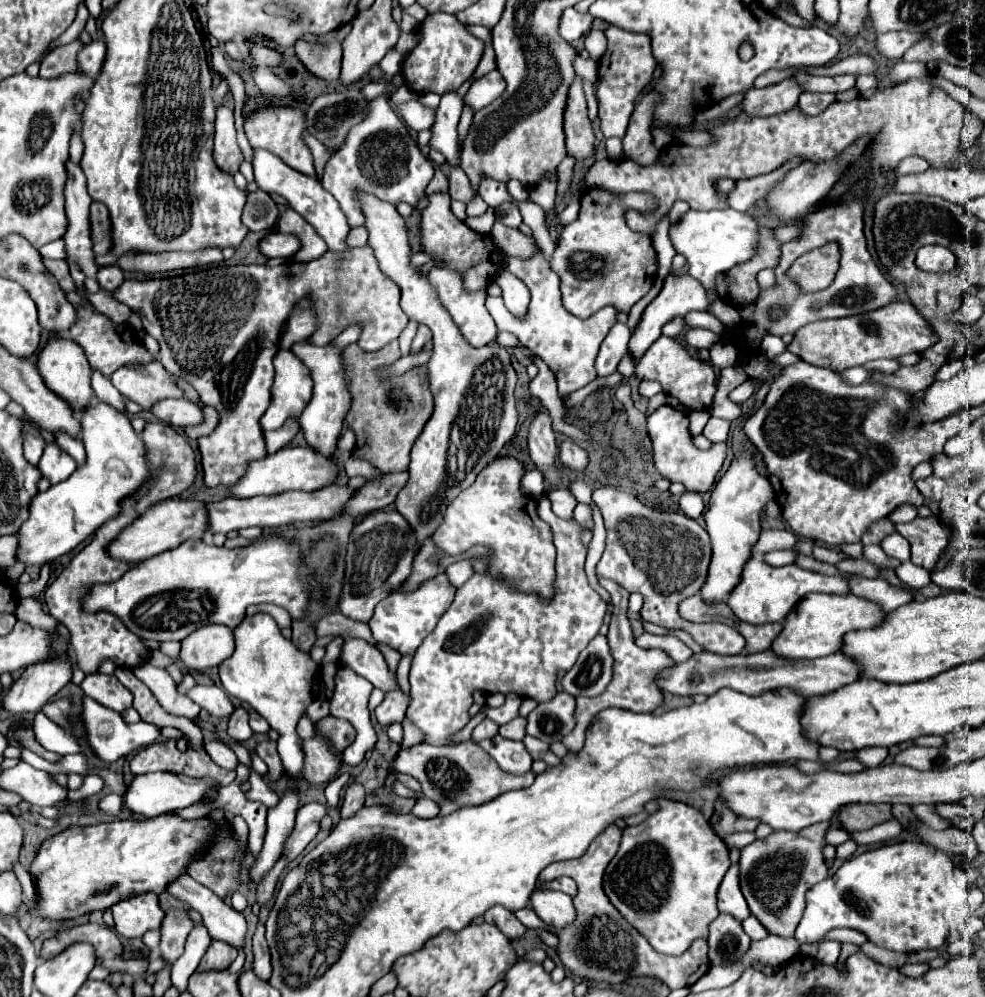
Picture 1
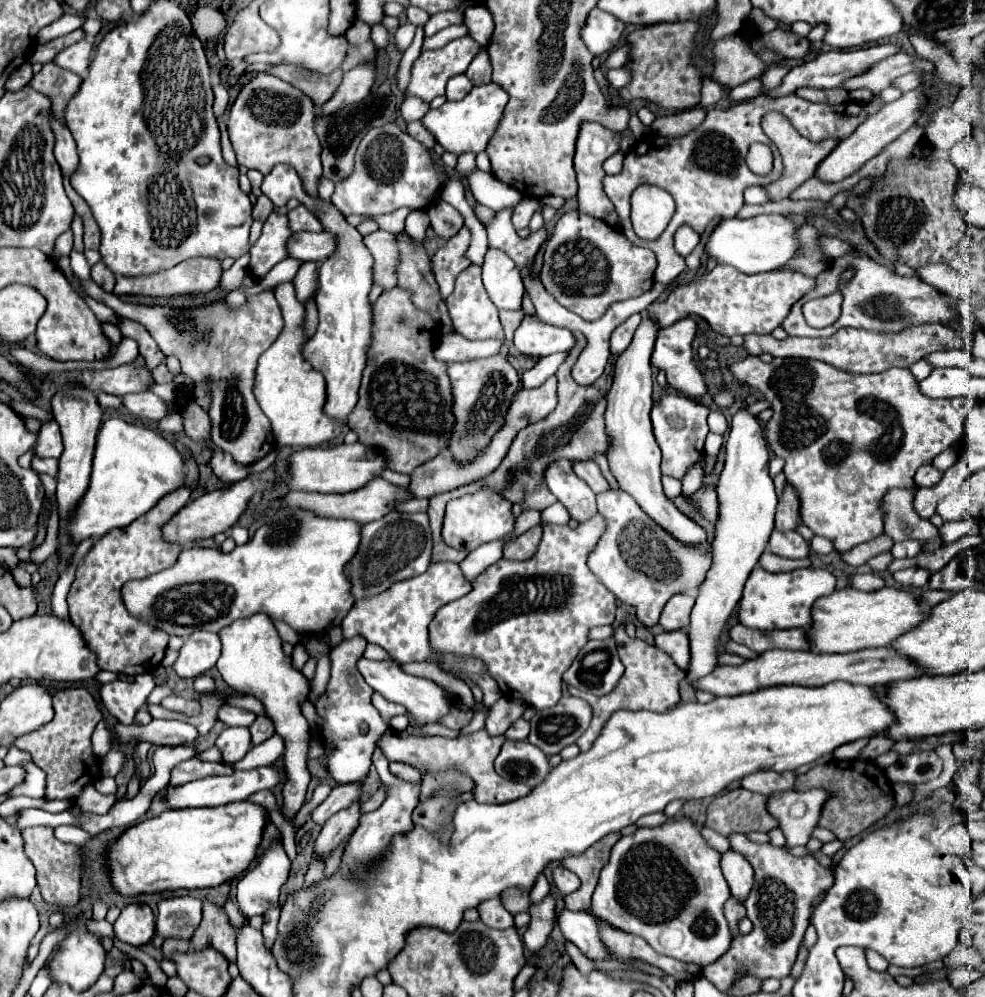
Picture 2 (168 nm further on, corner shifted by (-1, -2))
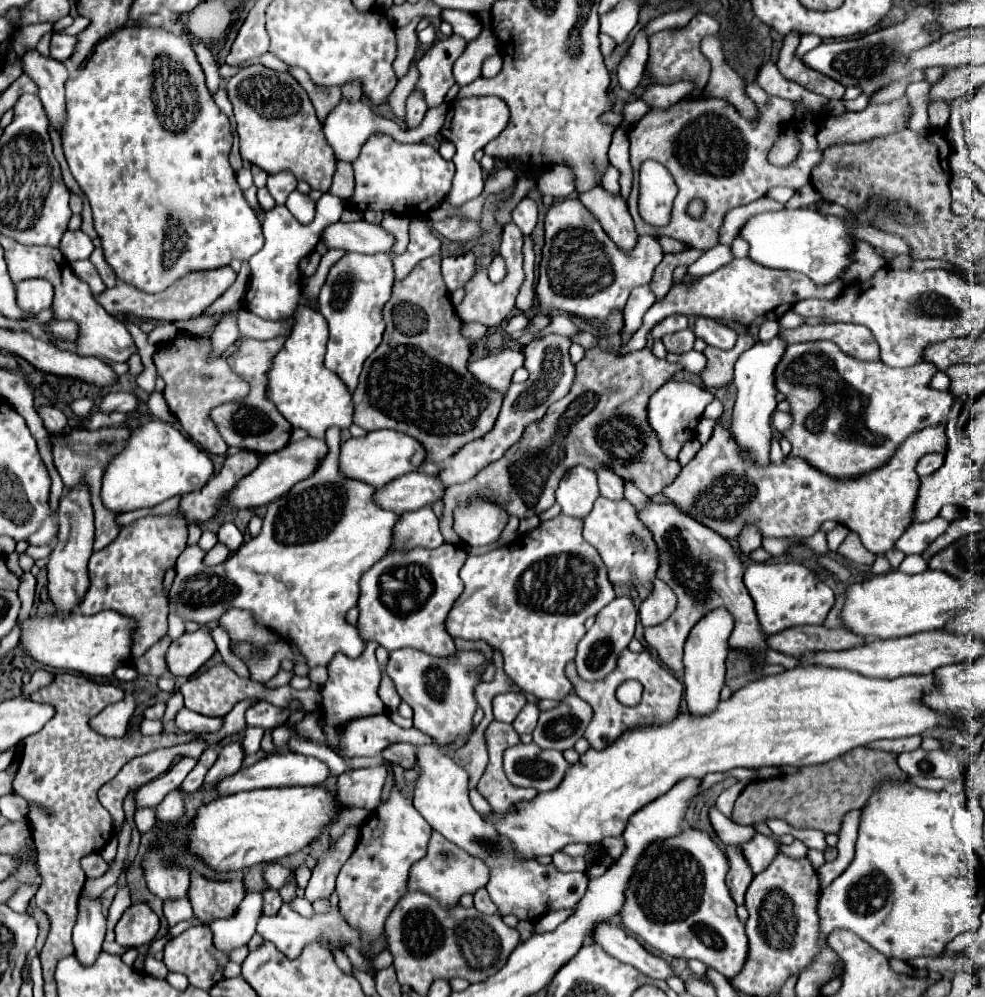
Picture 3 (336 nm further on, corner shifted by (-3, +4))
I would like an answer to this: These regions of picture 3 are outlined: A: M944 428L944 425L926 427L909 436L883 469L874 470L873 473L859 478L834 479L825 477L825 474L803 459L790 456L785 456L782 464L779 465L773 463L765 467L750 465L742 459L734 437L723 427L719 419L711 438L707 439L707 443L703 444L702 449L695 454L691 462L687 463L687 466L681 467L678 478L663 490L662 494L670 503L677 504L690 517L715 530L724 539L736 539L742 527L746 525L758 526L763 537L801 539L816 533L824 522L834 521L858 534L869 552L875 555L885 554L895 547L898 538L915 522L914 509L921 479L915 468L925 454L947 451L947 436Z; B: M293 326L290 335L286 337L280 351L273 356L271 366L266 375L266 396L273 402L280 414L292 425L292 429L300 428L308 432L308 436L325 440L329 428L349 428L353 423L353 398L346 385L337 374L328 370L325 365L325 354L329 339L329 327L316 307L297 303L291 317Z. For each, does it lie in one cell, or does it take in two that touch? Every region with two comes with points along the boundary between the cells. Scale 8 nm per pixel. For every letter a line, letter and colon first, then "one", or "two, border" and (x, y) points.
A: one
B: one

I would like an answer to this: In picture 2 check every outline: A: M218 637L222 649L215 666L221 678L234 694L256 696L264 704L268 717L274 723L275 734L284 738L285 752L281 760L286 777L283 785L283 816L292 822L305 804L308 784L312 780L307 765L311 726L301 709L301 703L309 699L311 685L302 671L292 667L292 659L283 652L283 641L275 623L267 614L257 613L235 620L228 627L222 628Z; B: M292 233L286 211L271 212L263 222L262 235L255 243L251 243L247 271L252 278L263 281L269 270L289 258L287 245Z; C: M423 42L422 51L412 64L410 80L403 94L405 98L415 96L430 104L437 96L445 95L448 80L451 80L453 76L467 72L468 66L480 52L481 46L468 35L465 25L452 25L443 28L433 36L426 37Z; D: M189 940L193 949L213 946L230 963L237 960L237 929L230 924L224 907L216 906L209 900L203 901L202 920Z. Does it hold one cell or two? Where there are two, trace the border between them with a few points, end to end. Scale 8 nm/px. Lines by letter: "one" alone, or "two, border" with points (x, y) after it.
A: one
B: one
C: two, border (467, 35), (456, 37), (441, 47), (422, 50)
D: one

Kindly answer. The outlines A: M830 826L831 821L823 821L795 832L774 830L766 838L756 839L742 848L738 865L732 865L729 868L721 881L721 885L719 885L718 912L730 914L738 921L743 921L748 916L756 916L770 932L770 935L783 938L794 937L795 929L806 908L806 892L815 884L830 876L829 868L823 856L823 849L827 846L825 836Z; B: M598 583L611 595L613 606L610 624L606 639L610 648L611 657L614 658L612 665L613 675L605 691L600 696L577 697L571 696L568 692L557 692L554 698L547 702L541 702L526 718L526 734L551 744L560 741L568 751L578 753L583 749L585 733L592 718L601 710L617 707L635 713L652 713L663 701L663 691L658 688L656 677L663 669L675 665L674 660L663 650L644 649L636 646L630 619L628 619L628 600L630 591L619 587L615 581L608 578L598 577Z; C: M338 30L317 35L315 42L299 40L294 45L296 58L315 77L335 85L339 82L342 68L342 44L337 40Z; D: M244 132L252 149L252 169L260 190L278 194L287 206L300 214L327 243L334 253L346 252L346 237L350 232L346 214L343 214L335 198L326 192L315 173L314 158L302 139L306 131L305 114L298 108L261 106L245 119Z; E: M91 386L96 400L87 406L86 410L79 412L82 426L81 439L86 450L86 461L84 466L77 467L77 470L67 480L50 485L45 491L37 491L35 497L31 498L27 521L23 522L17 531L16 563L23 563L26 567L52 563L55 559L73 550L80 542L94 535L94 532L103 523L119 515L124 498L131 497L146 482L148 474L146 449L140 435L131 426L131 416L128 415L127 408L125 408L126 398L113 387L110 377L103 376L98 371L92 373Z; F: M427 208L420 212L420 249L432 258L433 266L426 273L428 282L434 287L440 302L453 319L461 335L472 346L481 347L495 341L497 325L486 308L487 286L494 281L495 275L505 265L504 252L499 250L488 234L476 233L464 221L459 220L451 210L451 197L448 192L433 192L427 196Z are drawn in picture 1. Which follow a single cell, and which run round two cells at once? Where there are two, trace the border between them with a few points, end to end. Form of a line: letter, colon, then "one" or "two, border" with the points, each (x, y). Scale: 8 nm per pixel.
A: two, border (738, 865), (739, 889), (752, 915)
B: two, border (576, 699), (573, 711), (573, 729), (560, 741)
C: one
D: two, border (253, 148), (267, 149), (290, 167), (307, 175), (316, 176)
E: two, border (96, 400), (105, 401), (127, 415)
F: two, border (433, 266), (446, 266), (455, 270), (460, 275), (462, 284), (468, 290), (485, 290)

